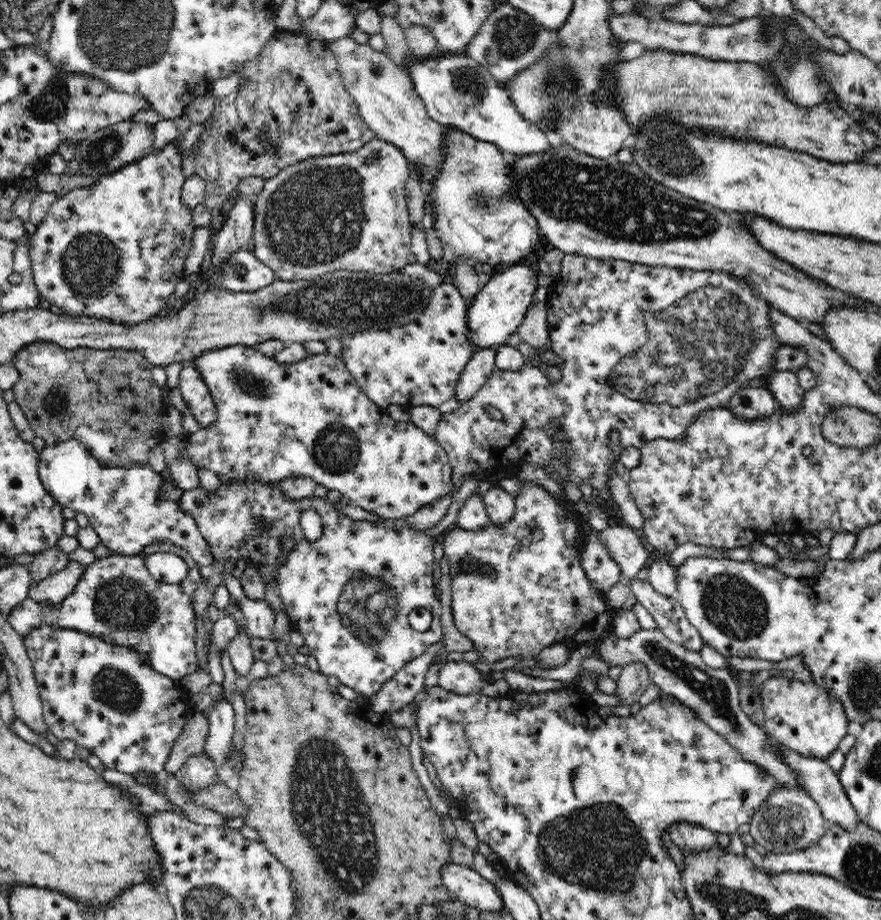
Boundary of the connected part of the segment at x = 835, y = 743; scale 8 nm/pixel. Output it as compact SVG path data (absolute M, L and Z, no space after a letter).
M769 677L760 686L765 724L763 728L780 742L808 758L828 759L838 749L840 740L848 734L849 718L835 694L815 682L800 682L788 677Z

